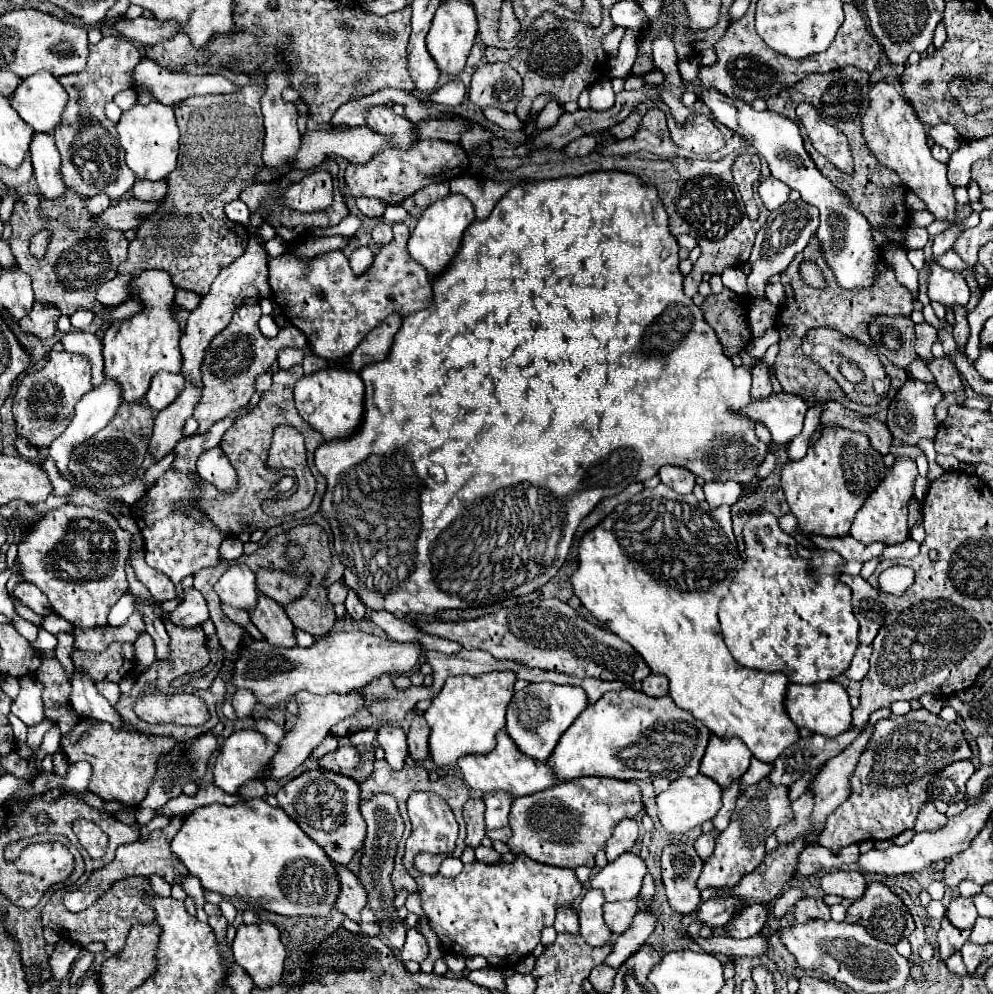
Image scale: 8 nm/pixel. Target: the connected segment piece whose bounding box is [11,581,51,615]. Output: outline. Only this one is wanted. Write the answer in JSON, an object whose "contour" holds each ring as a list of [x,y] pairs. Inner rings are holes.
{"contour":[[[19,581],[11,593],[11,597],[17,601],[17,603],[25,603],[27,607],[31,607],[35,613],[39,615],[49,615],[51,613],[51,607],[49,607],[49,601],[47,597],[33,585],[33,583],[27,583],[27,581]]]}

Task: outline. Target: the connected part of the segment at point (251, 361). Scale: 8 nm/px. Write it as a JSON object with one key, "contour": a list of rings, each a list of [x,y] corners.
{"contour":[[[247,303],[241,305],[231,323],[225,327],[225,331],[221,331],[209,345],[207,349],[207,357],[205,357],[205,367],[207,367],[207,377],[205,377],[205,387],[203,387],[203,397],[195,407],[193,417],[199,421],[199,431],[197,433],[205,433],[209,431],[209,427],[213,423],[217,423],[219,419],[227,417],[229,413],[245,407],[251,399],[251,395],[255,393],[255,377],[261,373],[267,373],[271,363],[277,359],[277,351],[281,347],[296,347],[303,349],[307,339],[305,335],[293,327],[288,325],[280,329],[279,335],[273,339],[267,339],[259,333],[257,321],[261,317],[261,307],[259,303]]]}

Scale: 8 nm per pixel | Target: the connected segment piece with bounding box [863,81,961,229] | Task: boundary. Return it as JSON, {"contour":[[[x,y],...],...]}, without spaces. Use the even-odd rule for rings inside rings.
{"contour":[[[883,81],[871,87],[869,97],[871,105],[863,117],[863,137],[867,141],[867,147],[883,165],[893,169],[901,177],[903,185],[911,189],[927,205],[927,211],[937,221],[949,223],[949,229],[961,225],[961,221],[955,215],[957,201],[953,195],[953,187],[945,175],[947,165],[933,159],[931,149],[927,145],[925,125],[917,119],[913,107],[899,95],[899,91],[893,85]]]}

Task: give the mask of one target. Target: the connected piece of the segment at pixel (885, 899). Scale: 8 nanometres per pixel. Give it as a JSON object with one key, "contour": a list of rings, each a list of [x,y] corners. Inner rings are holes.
{"contour":[[[871,883],[865,895],[849,905],[845,923],[863,925],[875,939],[893,945],[907,939],[915,929],[907,907],[881,883]]]}

